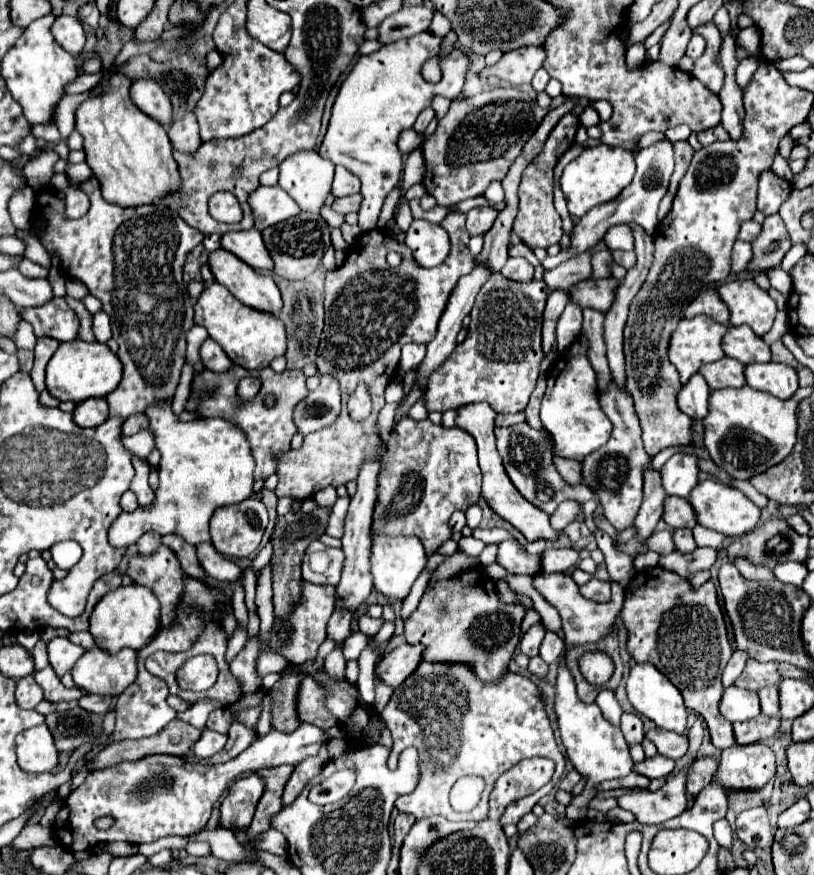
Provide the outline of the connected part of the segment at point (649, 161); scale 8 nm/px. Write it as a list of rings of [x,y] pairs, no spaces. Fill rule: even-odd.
[[[659,140],[655,144],[651,144],[649,148],[643,148],[637,152],[635,156],[635,162],[637,162],[637,172],[633,176],[633,182],[631,186],[623,188],[623,194],[619,194],[619,198],[613,198],[611,202],[605,202],[603,206],[595,206],[595,210],[589,210],[575,226],[573,230],[573,236],[571,236],[571,250],[569,252],[561,252],[559,256],[547,256],[541,266],[545,270],[551,270],[555,266],[559,266],[563,260],[567,258],[573,258],[581,252],[585,252],[587,248],[595,246],[603,236],[605,232],[615,226],[615,224],[629,224],[629,222],[635,222],[639,224],[641,228],[645,228],[649,234],[653,234],[653,230],[657,228],[659,220],[657,220],[657,210],[659,210],[659,202],[661,198],[665,196],[667,192],[667,184],[669,184],[669,178],[673,174],[673,166],[675,166],[675,160],[673,160],[673,144],[671,140]]]

